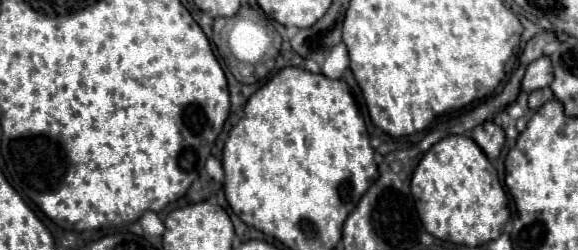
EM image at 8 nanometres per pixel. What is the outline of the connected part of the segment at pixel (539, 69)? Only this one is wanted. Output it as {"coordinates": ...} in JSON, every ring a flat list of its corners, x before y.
{"coordinates":[[543,56,527,66,525,78,523,78,523,90,533,92,539,88,549,86,553,80,553,68,551,68,551,58]]}

